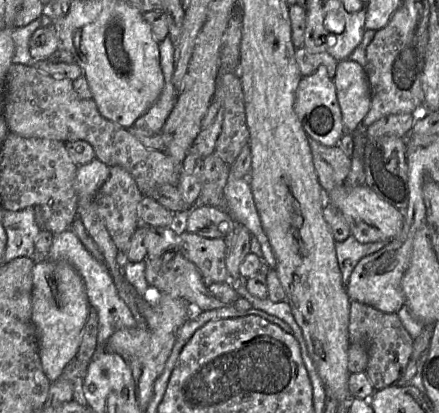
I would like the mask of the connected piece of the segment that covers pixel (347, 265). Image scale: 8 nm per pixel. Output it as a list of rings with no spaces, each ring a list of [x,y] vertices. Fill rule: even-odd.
[[[350,234],[344,241],[335,241],[335,251],[342,274],[342,282],[346,286],[358,261],[383,248],[389,241],[360,243]]]

